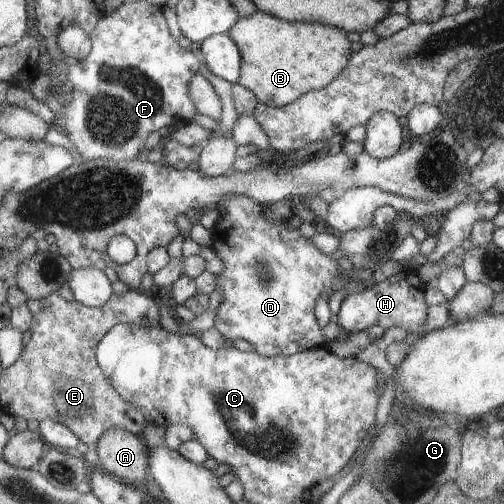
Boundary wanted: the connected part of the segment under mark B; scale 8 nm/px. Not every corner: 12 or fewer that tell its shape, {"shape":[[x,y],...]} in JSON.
{"shape":[[259,11],[227,34],[237,84],[283,106],[345,68],[340,28]]}

